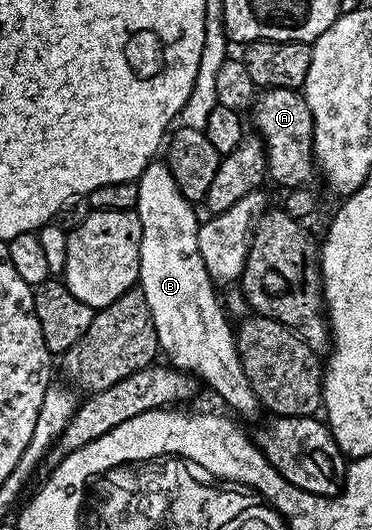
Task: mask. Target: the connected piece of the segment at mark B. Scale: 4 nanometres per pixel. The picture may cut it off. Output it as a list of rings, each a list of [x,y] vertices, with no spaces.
[[[164,162],[149,164],[148,169],[135,183],[138,186],[138,202],[134,211],[142,222],[138,287],[146,298],[146,306],[150,306],[159,351],[169,356],[167,359],[171,367],[191,372],[207,387],[209,384],[233,408],[231,411],[237,417],[258,415],[262,412],[260,399],[254,394],[242,370],[233,325],[228,325],[228,320],[216,301],[217,285],[209,278],[206,266],[202,262],[202,254],[198,250],[198,219],[196,220],[196,212],[192,209],[195,208],[193,201],[187,200],[178,190],[178,182],[174,182],[174,174],[170,174],[168,165]]]

